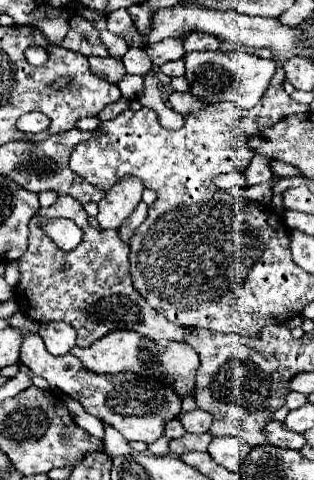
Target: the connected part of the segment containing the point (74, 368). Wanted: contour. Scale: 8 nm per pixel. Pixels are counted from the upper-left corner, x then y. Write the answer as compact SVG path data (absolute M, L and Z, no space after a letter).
M21 333L21 363L33 371L33 375L43 377L51 389L61 389L71 399L79 401L83 409L95 417L99 417L103 423L113 425L125 439L129 441L143 441L153 443L163 435L165 423L175 419L181 411L181 399L179 395L165 387L163 383L155 379L147 379L133 373L117 373L117 375L95 375L87 371L81 361L73 355L53 357L37 333Z

